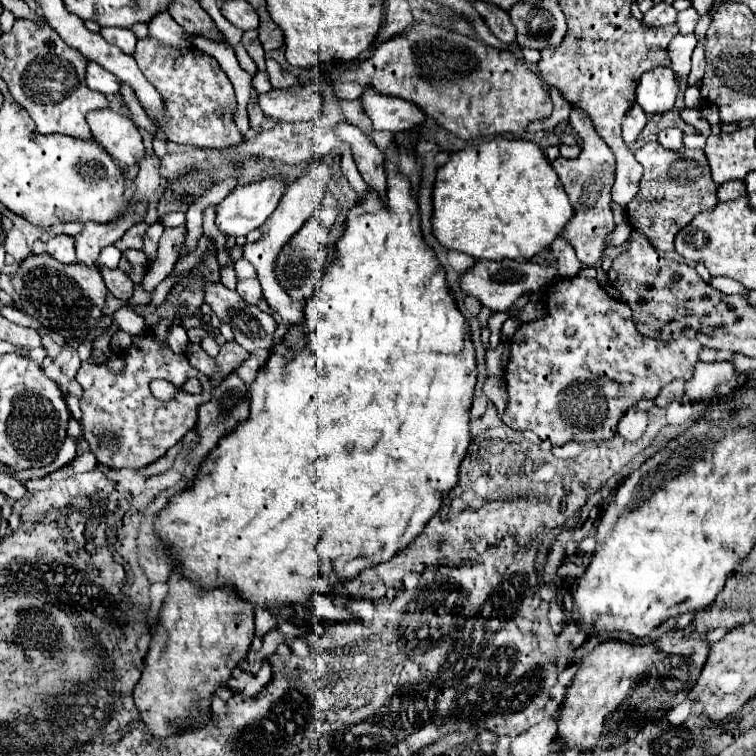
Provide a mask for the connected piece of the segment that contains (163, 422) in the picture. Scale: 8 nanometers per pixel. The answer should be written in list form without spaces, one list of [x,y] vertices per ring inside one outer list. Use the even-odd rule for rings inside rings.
[[[152,332],[144,336],[134,336],[134,344],[122,352],[126,362],[122,374],[110,374],[108,368],[96,366],[92,362],[82,362],[80,370],[76,372],[76,380],[80,382],[82,394],[82,432],[90,450],[96,454],[102,466],[120,470],[120,468],[144,468],[156,462],[160,456],[166,454],[168,448],[178,444],[188,430],[196,426],[198,420],[198,406],[210,400],[212,382],[202,372],[194,370],[186,356],[174,354],[168,344],[156,340]],[[164,378],[178,388],[190,378],[198,378],[202,384],[200,394],[178,392],[170,402],[156,400],[148,388],[150,380]]]

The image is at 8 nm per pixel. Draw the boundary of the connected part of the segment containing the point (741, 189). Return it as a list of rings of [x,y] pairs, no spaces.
[[[730,180],[718,188],[720,200],[734,200],[740,196],[746,196],[746,184],[742,180]]]

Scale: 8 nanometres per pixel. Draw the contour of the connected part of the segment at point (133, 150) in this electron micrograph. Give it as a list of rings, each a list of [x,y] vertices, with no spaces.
[[[110,108],[94,110],[86,116],[94,140],[114,158],[120,166],[130,168],[144,156],[144,142],[134,122]]]

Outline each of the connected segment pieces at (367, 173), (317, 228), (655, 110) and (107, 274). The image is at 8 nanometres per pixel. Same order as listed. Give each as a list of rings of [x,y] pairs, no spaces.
[[[340,122],[334,126],[334,132],[340,140],[350,144],[356,166],[364,178],[364,182],[376,188],[380,194],[386,192],[386,172],[384,172],[384,154],[378,144],[366,136],[356,124]]]
[[[310,218],[302,226],[302,230],[282,248],[278,262],[276,262],[276,276],[282,288],[292,296],[292,300],[306,302],[308,298],[312,298],[318,286],[318,276],[324,270],[320,260],[326,262],[326,242],[328,242],[328,228],[324,228],[318,218]]]
[[[660,66],[642,74],[636,88],[636,102],[646,114],[664,114],[674,108],[678,90],[678,76],[674,70],[670,70],[670,66]]]
[[[100,268],[100,274],[108,286],[108,290],[118,298],[118,300],[128,300],[132,296],[132,280],[122,272],[122,270],[108,270]]]

